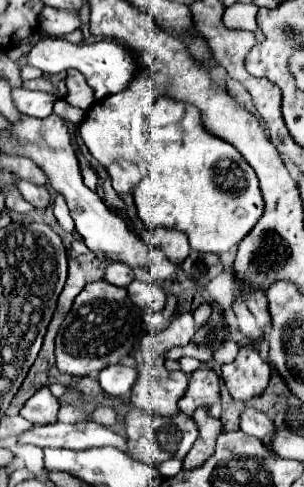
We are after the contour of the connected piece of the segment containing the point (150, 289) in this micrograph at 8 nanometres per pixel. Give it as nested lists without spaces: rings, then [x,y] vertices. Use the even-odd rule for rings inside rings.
[[[133,280],[127,286],[129,298],[133,304],[137,304],[143,312],[161,312],[165,306],[165,290],[157,284]]]

